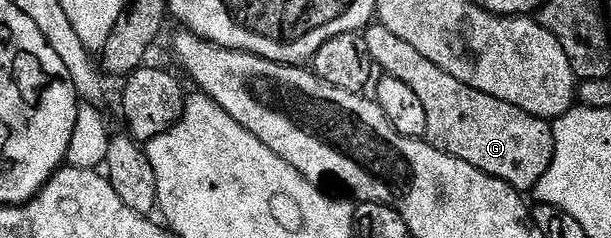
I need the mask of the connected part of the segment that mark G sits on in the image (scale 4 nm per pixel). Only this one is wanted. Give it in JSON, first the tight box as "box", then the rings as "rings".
{"box":[362,23,555,195],"rings":[[[372,23],[362,30],[365,47],[369,47],[369,55],[376,66],[383,68],[382,72],[393,79],[405,83],[405,87],[413,87],[413,95],[421,99],[421,107],[425,107],[425,123],[427,124],[426,140],[431,146],[447,153],[453,159],[461,159],[469,163],[469,167],[477,167],[477,171],[485,171],[491,177],[509,183],[509,187],[518,189],[527,195],[534,190],[535,184],[549,171],[555,154],[552,122],[543,121],[539,117],[521,111],[521,107],[513,107],[513,103],[501,103],[501,99],[493,99],[493,95],[485,95],[485,91],[473,91],[465,83],[453,79],[453,75],[445,75],[437,63],[429,63],[421,51],[416,51],[403,39],[397,39],[389,27]]]}

